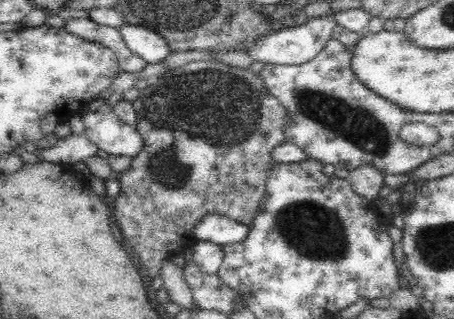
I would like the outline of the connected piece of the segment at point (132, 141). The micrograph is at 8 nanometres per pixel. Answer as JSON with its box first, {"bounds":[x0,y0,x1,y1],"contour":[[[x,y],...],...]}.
{"bounds":[82,111,142,157],"contour":[[[113,111],[82,113],[84,134],[98,149],[109,155],[134,157],[142,149],[135,126],[124,123]]]}

